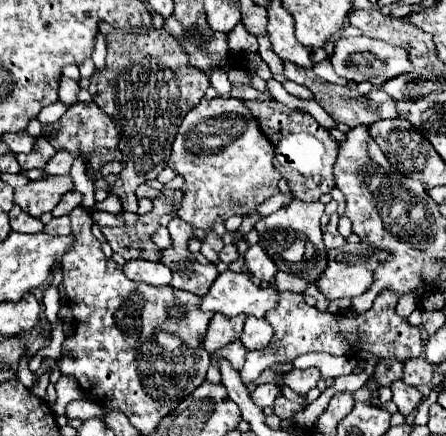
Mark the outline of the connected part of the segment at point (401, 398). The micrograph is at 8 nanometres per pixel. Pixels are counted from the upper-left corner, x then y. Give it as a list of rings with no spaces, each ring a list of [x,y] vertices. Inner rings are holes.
[[[396,381],[392,385],[392,393],[394,393],[394,403],[398,405],[398,411],[404,417],[408,417],[424,401],[424,395],[416,387],[406,385],[404,381]]]

